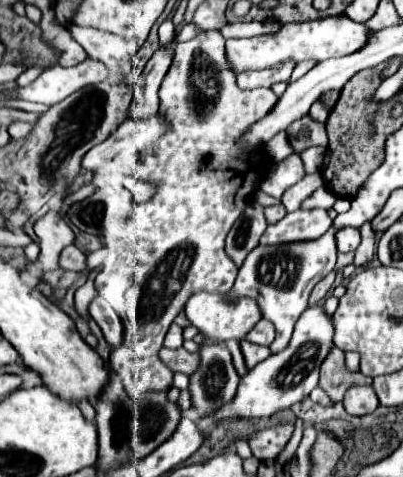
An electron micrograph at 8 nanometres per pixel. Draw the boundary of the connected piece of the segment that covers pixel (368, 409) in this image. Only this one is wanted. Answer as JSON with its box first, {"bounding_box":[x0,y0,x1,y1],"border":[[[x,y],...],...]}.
{"bounding_box":[343,387,379,415],"border":[[[351,387],[343,397],[345,411],[349,415],[369,415],[379,407],[379,399],[373,391],[373,387]]]}

